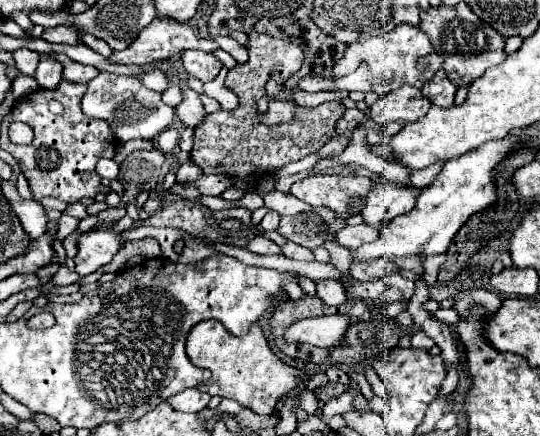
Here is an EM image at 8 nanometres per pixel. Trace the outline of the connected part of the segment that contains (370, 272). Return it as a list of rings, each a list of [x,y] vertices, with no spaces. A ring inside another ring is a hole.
[[[351,250],[351,276],[355,280],[375,280],[375,278],[383,278],[385,274],[395,273],[398,269],[394,262],[385,260],[357,260],[353,256],[355,250]]]

